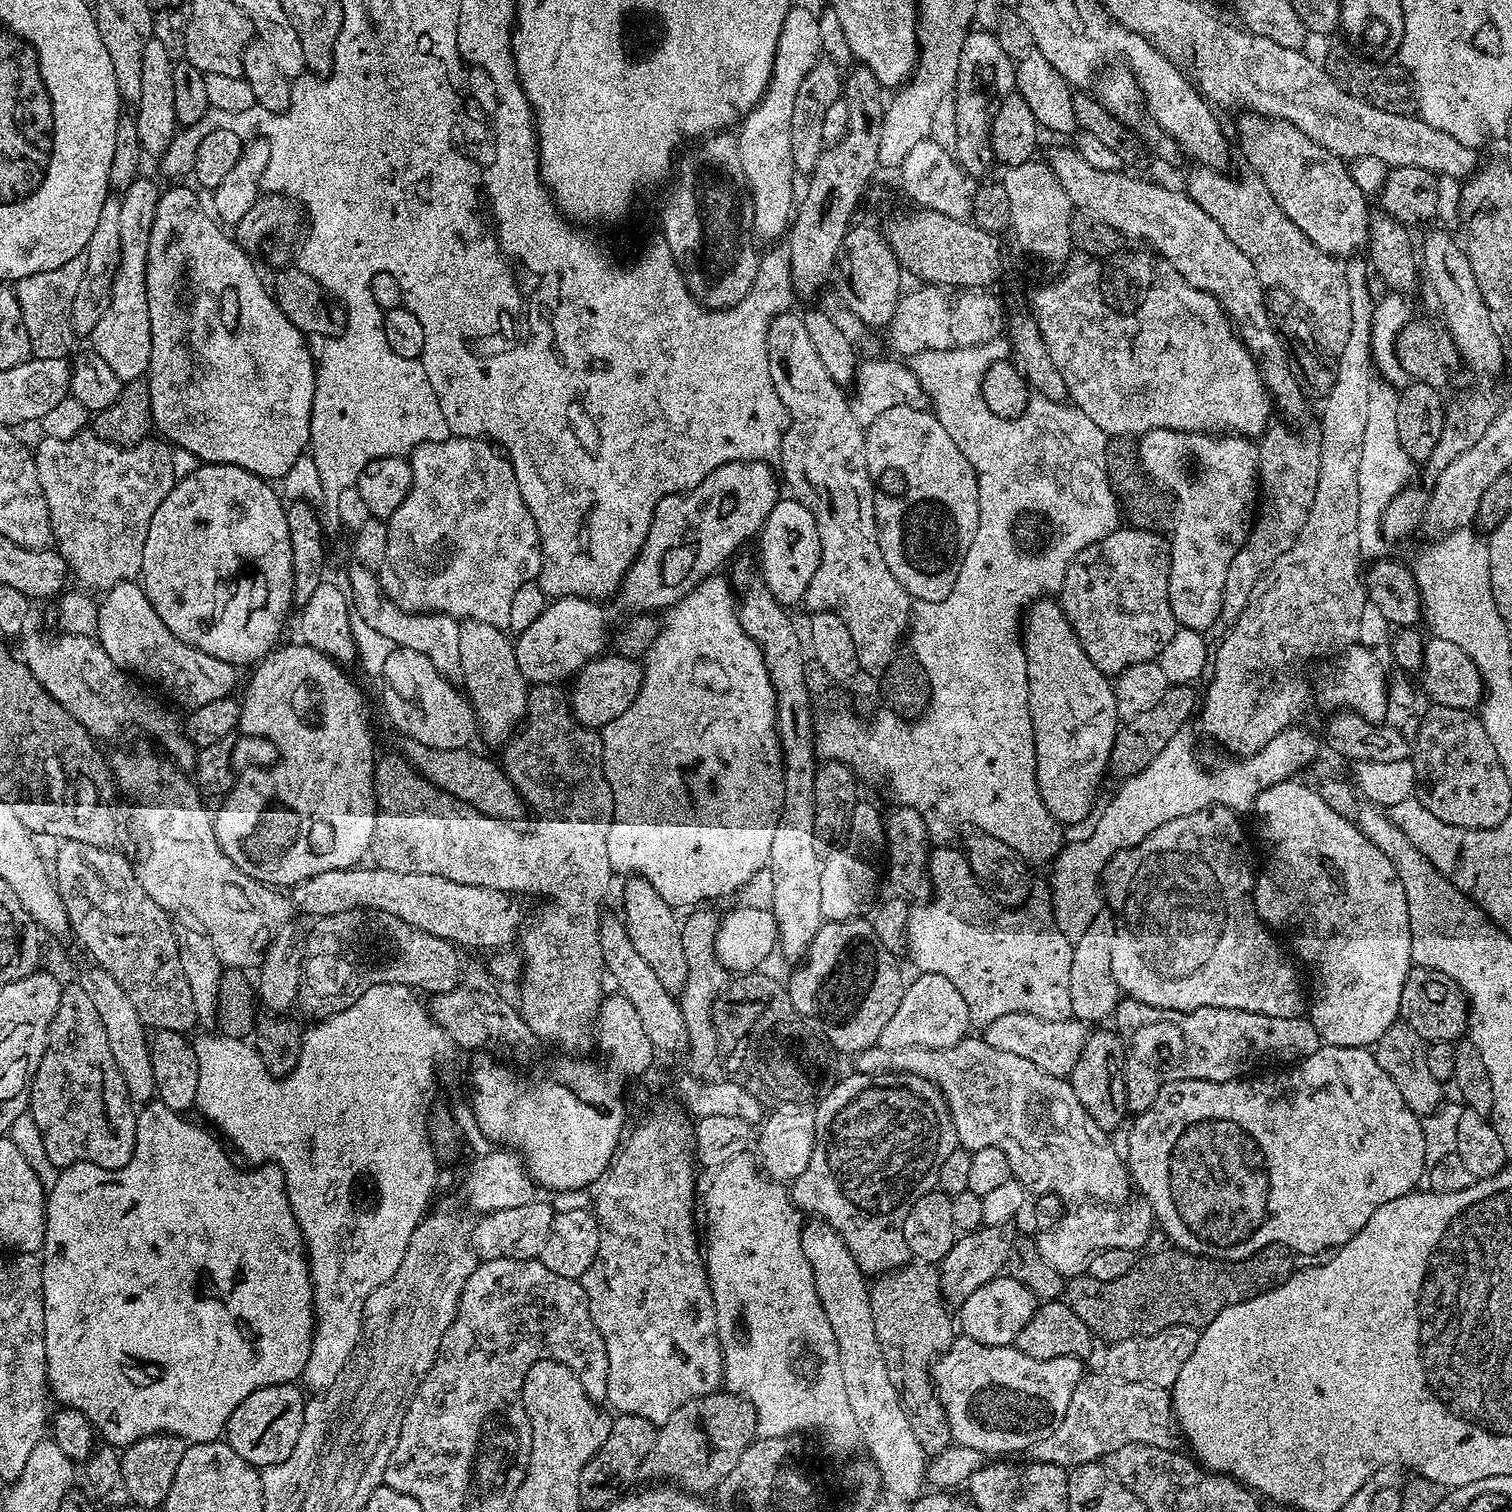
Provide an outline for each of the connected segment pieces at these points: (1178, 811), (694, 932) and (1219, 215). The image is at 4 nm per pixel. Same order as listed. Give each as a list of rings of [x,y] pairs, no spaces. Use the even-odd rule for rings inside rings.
[[[1293,726],[1274,734],[1266,746],[1257,752],[1241,755],[1236,760],[1224,760],[1217,768],[1203,768],[1196,753],[1196,740],[1185,730],[1174,734],[1166,742],[1166,750],[1154,758],[1138,774],[1127,777],[1124,784],[1112,796],[1112,801],[1095,817],[1096,825],[1089,836],[1081,840],[1065,843],[1051,861],[1052,900],[1050,909],[1062,934],[1075,942],[1089,929],[1090,922],[1102,908],[1102,873],[1106,865],[1127,848],[1138,846],[1158,826],[1174,822],[1186,814],[1194,814],[1213,804],[1225,804],[1233,812],[1243,813],[1243,808],[1251,809],[1258,794],[1283,780],[1299,777],[1307,764],[1316,760],[1316,740],[1304,728]]]
[[[704,910],[689,911],[680,925],[682,954],[686,954],[686,982],[678,994],[678,1003],[682,1010],[682,1018],[686,1018],[687,1051],[692,1052],[696,1060],[712,1060],[718,1048],[715,1026],[712,1024],[712,1009],[716,1007],[716,1000],[729,985],[730,973],[715,954],[715,936],[721,917],[712,912],[700,911]]]
[[[1196,166],[1193,169],[1186,185],[1189,198],[1210,214],[1222,228],[1222,234],[1250,258],[1250,266],[1254,266],[1265,289],[1281,288],[1299,302],[1304,315],[1312,321],[1312,332],[1320,349],[1329,357],[1338,358],[1350,339],[1350,290],[1346,290],[1341,261],[1318,250],[1318,246],[1282,214],[1278,202],[1274,202],[1259,183],[1235,180],[1215,168]]]

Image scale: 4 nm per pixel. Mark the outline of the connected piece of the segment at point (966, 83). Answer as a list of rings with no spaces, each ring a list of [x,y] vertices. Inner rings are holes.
[[[978,30],[969,31],[963,40],[962,50],[959,51],[958,74],[956,75],[956,87],[954,89],[954,110],[956,112],[956,148],[954,155],[956,163],[964,169],[969,177],[980,176],[988,168],[988,163],[993,163],[992,145],[988,142],[988,131],[992,128],[992,115],[996,112],[1005,96],[1011,95],[1015,89],[1015,63],[998,44],[993,31]]]

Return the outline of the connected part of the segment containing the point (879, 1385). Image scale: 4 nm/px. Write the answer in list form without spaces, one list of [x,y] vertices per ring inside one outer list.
[[[819,1218],[813,1219],[811,1222],[813,1224],[805,1223],[802,1228],[800,1237],[802,1250],[810,1262],[818,1298],[822,1302],[822,1308],[826,1310],[826,1318],[830,1318],[834,1338],[840,1347],[842,1376],[846,1378],[846,1394],[850,1397],[850,1406],[853,1407],[854,1418],[858,1421],[863,1447],[865,1449],[868,1447],[868,1452],[872,1455],[871,1463],[878,1473],[883,1491],[885,1493],[888,1491],[890,1495],[897,1496],[900,1500],[915,1502],[920,1499],[926,1488],[926,1457],[922,1446],[918,1446],[918,1438],[914,1438],[914,1430],[910,1430],[910,1418],[906,1418],[902,1402],[890,1382],[886,1362],[882,1362],[878,1334],[874,1334],[874,1314],[870,1310],[869,1281],[858,1266],[858,1262],[854,1262],[854,1254],[850,1254],[846,1242],[842,1242],[839,1234]]]

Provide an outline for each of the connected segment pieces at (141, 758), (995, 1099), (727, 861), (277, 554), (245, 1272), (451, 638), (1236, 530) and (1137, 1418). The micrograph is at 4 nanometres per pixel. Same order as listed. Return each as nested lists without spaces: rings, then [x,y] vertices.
[[[124,752],[115,761],[111,761],[110,767],[113,777],[118,785],[121,793],[129,792],[132,795],[132,800],[136,805],[132,808],[132,832],[136,835],[136,840],[140,843],[140,853],[134,856],[134,867],[136,870],[136,877],[142,886],[142,890],[146,890],[146,894],[150,898],[154,898],[156,905],[164,912],[175,914],[175,912],[185,912],[190,919],[193,920],[195,927],[203,932],[208,937],[210,946],[214,946],[214,954],[218,954],[221,965],[224,968],[243,968],[245,970],[259,969],[263,962],[264,953],[267,951],[269,944],[277,938],[278,933],[292,920],[292,912],[294,913],[294,905],[283,891],[277,890],[267,884],[261,884],[260,881],[250,878],[246,874],[242,874],[242,870],[238,870],[238,866],[234,866],[234,862],[230,862],[230,858],[220,849],[216,841],[216,826],[214,823],[213,813],[208,812],[208,808],[203,804],[202,793],[191,779],[188,780],[187,775],[178,775],[177,769],[163,755],[155,756],[152,752]]]
[[[969,1034],[949,1048],[867,1048],[851,1057],[852,1068],[862,1074],[873,1074],[874,1070],[909,1072],[936,1084],[954,1122],[954,1130],[960,1139],[959,1147],[969,1152],[997,1148],[1006,1154],[1013,1177],[1020,1184],[1033,1188],[1033,1193],[1052,1192],[1061,1201],[1099,1202],[1120,1206],[1129,1199],[1130,1173],[1127,1163],[1116,1153],[1112,1140],[1105,1129],[1090,1118],[1090,1114],[1078,1102],[1071,1079],[1046,1074],[1034,1062],[1018,1058],[1018,1054],[1006,1054],[1006,1050],[994,1050],[979,1035]]]
[[[717,574],[703,580],[694,591],[683,596],[678,604],[672,605],[663,613],[663,627],[642,657],[644,681],[638,690],[638,698],[634,698],[626,714],[610,722],[600,732],[600,740],[604,744],[604,773],[614,794],[614,818],[610,826],[610,838],[606,838],[606,851],[610,854],[613,873],[643,876],[650,882],[650,886],[654,886],[654,890],[658,890],[658,894],[662,894],[662,899],[677,910],[688,910],[693,906],[703,905],[700,904],[703,900],[728,896],[731,892],[738,891],[747,880],[754,879],[759,872],[761,875],[768,867],[774,826],[778,826],[778,818],[784,805],[784,758],[780,755],[780,739],[776,736],[776,695],[760,647],[742,630],[736,613],[737,597],[733,589],[726,586],[725,577],[724,580],[722,577],[723,575]]]
[[[201,463],[186,478],[176,481],[176,485],[166,494],[162,506],[154,510],[154,518],[150,518],[150,530],[146,534],[146,547],[142,549],[142,570],[139,579],[145,595],[148,596],[158,617],[174,634],[174,638],[197,648],[202,654],[208,654],[212,658],[233,666],[240,664],[255,665],[264,659],[273,648],[277,647],[280,631],[284,628],[284,619],[288,611],[294,608],[292,603],[292,583],[294,582],[294,566],[290,554],[290,526],[286,526],[286,504],[280,501],[280,496],[275,492],[269,481],[260,476],[250,474],[248,470],[242,470],[240,466],[229,464],[205,464]]]
[[[153,1102],[145,1104],[136,1113],[136,1145],[130,1162],[121,1168],[103,1168],[97,1164],[72,1164],[63,1169],[60,1176],[46,1192],[46,1234],[44,1235],[44,1247],[42,1249],[42,1294],[44,1295],[44,1329],[46,1330],[46,1366],[48,1367],[48,1383],[53,1397],[56,1396],[65,1408],[73,1408],[81,1411],[89,1420],[93,1429],[98,1433],[99,1439],[108,1446],[127,1446],[138,1442],[144,1436],[153,1436],[159,1432],[165,1432],[171,1436],[181,1436],[188,1444],[201,1444],[211,1440],[221,1439],[225,1435],[228,1419],[234,1410],[238,1410],[240,1403],[254,1390],[262,1390],[262,1386],[271,1384],[291,1384],[299,1381],[304,1374],[304,1367],[310,1358],[310,1346],[312,1345],[312,1330],[314,1327],[314,1309],[312,1307],[312,1276],[308,1273],[308,1253],[304,1246],[304,1235],[300,1233],[298,1222],[294,1218],[294,1210],[288,1201],[288,1191],[284,1188],[284,1171],[271,1162],[261,1163],[253,1172],[247,1172],[236,1164],[228,1161],[224,1148],[215,1140],[207,1127],[199,1128],[191,1124],[188,1118],[181,1113],[170,1110],[164,1104]]]
[[[353,563],[351,567],[348,572],[348,584],[352,587],[350,604],[355,615],[364,619],[371,629],[378,630],[383,637],[392,639],[395,647],[418,650],[418,654],[424,654],[434,664],[434,670],[438,670],[445,677],[459,677],[458,630],[460,626],[457,619],[438,612],[404,612],[384,595],[380,585],[381,577],[377,573],[357,563]]]
[[[1151,428],[1139,437],[1138,447],[1140,467],[1157,489],[1192,488],[1181,498],[1180,505],[1174,508],[1174,527],[1171,529],[1172,536],[1170,535],[1172,565],[1168,579],[1168,597],[1170,610],[1179,627],[1207,633],[1208,627],[1220,620],[1226,570],[1230,570],[1234,554],[1238,554],[1249,534],[1248,523],[1253,519],[1254,509],[1258,504],[1257,445],[1251,439],[1231,434],[1175,432],[1165,428]]]
[[[1096,1370],[1096,1373],[1086,1374],[1078,1382],[1078,1386],[1074,1390],[1074,1398],[1070,1398],[1070,1406],[1066,1406],[1066,1418],[1062,1418],[1062,1422],[1054,1431],[1050,1434],[1050,1438],[1046,1438],[1042,1442],[1038,1442],[1034,1449],[1034,1456],[1037,1461],[1042,1463],[1054,1463],[1058,1467],[1071,1470],[1078,1467],[1079,1464],[1090,1464],[1099,1461],[1101,1458],[1107,1457],[1109,1452],[1116,1452],[1122,1446],[1126,1444],[1154,1444],[1161,1438],[1160,1435],[1167,1430],[1168,1427],[1173,1427],[1174,1413],[1172,1411],[1172,1398],[1167,1388],[1155,1388],[1149,1384],[1143,1384],[1142,1382],[1122,1382],[1118,1378],[1113,1376],[1105,1376],[1103,1371]]]

